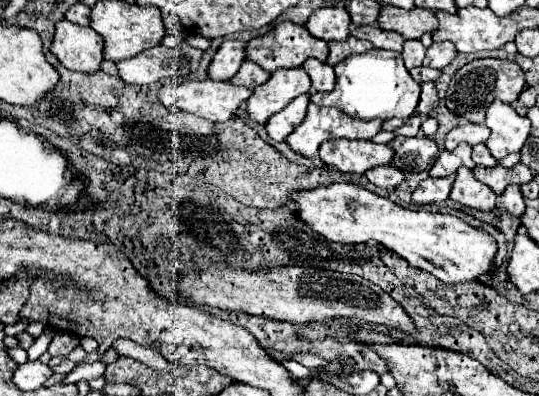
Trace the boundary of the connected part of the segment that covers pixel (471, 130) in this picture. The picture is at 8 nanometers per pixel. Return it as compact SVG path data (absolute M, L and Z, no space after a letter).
M465 122L465 124L455 126L447 134L445 148L447 150L453 150L459 142L467 142L467 144L473 144L475 146L475 144L487 142L487 138L489 138L489 130L487 130L485 124L469 124L469 122Z

